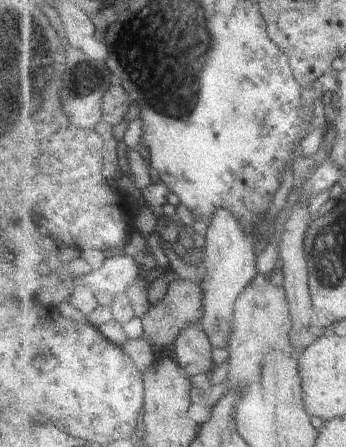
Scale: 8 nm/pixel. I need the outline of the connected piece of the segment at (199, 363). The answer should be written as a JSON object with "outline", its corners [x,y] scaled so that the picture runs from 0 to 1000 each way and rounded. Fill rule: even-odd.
{"outline":[[[581,727],[543,729],[509,761],[514,812],[549,841],[592,837],[621,823],[618,772]]]}

